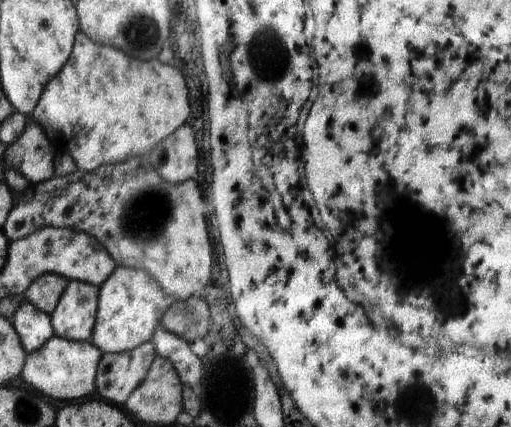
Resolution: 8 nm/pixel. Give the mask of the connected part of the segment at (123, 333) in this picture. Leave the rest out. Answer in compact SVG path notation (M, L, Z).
M117 266L100 287L95 324L88 342L99 348L102 354L130 352L133 348L151 341L151 336L157 324L160 324L165 310L174 301L163 294L147 272Z

